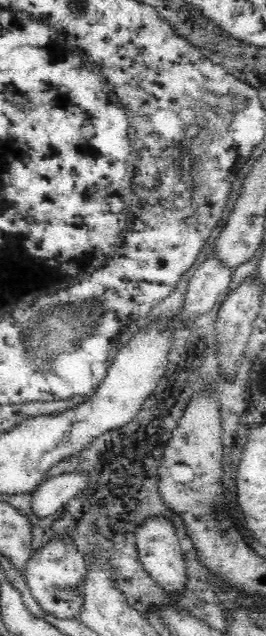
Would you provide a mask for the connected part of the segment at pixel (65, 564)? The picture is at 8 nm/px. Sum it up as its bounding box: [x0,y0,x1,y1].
[25,538,88,620]

